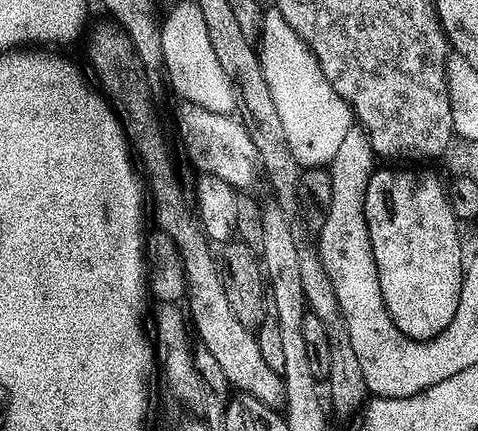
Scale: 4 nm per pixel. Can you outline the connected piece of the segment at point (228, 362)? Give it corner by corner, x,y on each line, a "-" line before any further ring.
116,25
103,28
101,35
93,35
89,39
89,59
93,62
93,71
97,74
98,81
101,82
100,90
117,112
117,118
125,129
125,138
128,139
132,154
139,164
148,202
149,199
153,202
156,230
171,237
175,249
178,250
185,274
184,298
189,301
187,315
196,338
197,335
201,338
198,339
200,346
215,356
215,361
223,368
230,388
236,389
242,395
255,397
268,407
284,408
285,381
281,372
267,365
263,353
259,353
256,334
235,318
235,313
227,301
227,289
223,289
221,268
214,244
210,243
205,235
190,192
187,187
185,191
180,177
177,176
177,167
169,156
169,143
161,132
161,123
157,120
156,109
153,108
153,95
149,92
151,84
145,75
141,58
135,53
131,37

